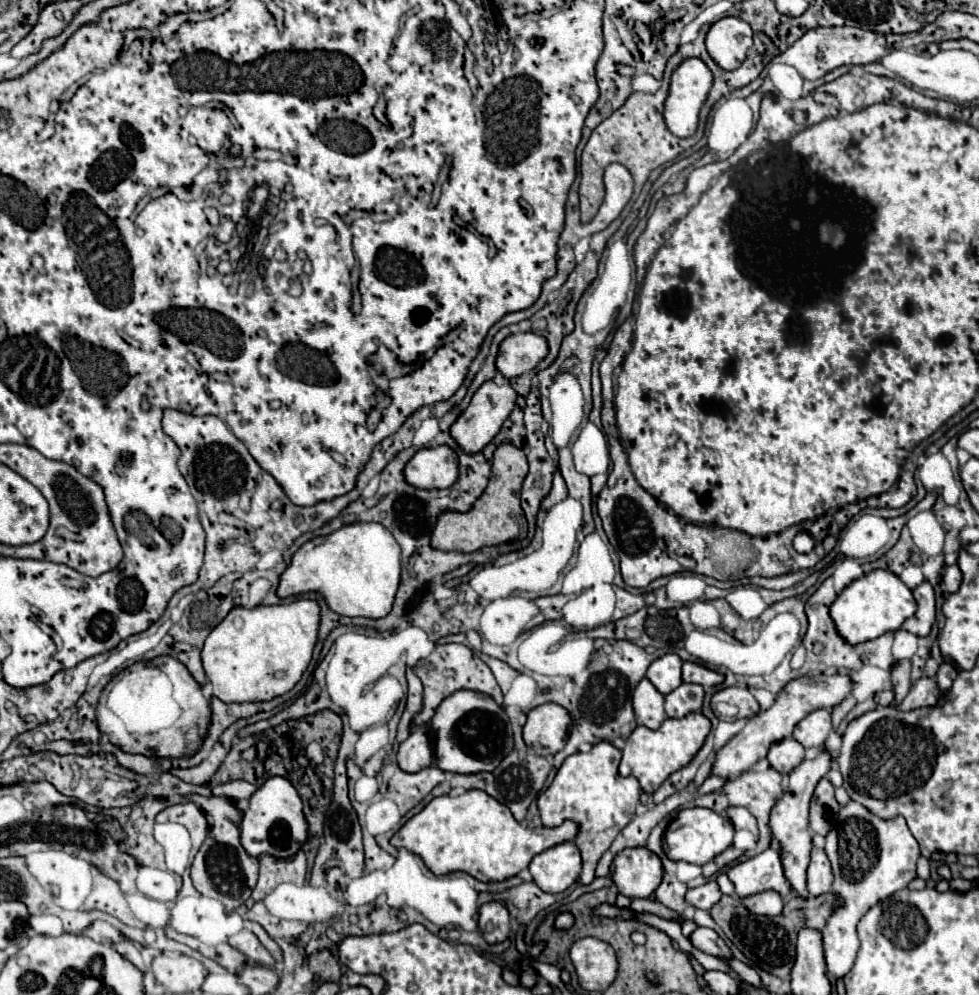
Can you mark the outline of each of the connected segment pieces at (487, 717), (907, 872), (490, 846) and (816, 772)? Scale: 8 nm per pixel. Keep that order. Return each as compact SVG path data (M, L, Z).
M458 690L444 698L430 722L430 738L436 744L436 766L444 772L474 774L494 770L514 746L512 726L502 710L490 696L474 690Z
M850 800L840 806L838 824L826 836L826 854L830 856L834 872L832 892L840 898L840 904L832 910L822 930L824 960L826 970L832 976L842 978L854 966L860 948L860 940L856 936L858 920L874 904L892 896L896 890L906 888L918 876L916 862L920 858L920 846L902 816L884 820L860 802Z
M468 790L460 796L438 796L424 810L414 814L390 840L396 848L408 848L418 854L426 868L444 876L456 870L468 872L482 882L498 882L528 868L532 856L578 836L578 824L566 820L556 828L522 826L508 806L500 804L482 790Z
M822 748L814 760L804 760L800 766L796 766L788 774L790 776L788 790L782 794L782 798L776 802L770 814L770 826L772 826L774 840L782 848L782 866L786 868L786 878L790 880L794 894L800 894L800 896L806 896L806 868L808 868L810 850L812 850L812 836L808 830L808 804L810 804L816 784L820 782L820 778L828 774L832 764L834 764L832 754L826 748Z

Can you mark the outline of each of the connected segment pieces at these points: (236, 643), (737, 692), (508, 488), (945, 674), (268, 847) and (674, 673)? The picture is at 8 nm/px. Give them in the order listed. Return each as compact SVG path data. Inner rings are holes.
M294 600L280 606L258 606L258 608L234 608L206 638L202 648L202 664L206 678L212 682L212 692L222 702L254 702L272 700L274 696L286 694L300 680L312 660L312 650L318 636L320 608L312 600Z
M728 686L728 688L718 690L712 696L712 710L714 712L716 712L718 702L726 702L726 704L732 704L738 708L738 714L734 716L734 720L750 718L760 710L760 704L756 702L756 698L750 694L750 690L746 686Z
M504 442L496 448L494 452L494 460L492 460L492 476L490 476L490 482L484 490L484 496L480 496L474 506L468 510L468 512L442 512L438 516L438 522L436 522L436 528L432 532L432 546L438 548L438 550L460 550L460 552L474 552L478 548L484 548L484 546L496 546L496 544L504 544L508 540L516 540L516 538L524 538L526 536L526 518L524 518L524 512L520 508L520 488L522 488L522 480L526 478L526 472L528 472L528 460L526 460L526 454L522 448L510 444L510 442Z
M942 662L940 664L940 670L936 674L936 680L938 680L938 686L940 686L940 692L946 692L946 688L950 688L950 684L954 682L954 676L956 676L956 666L950 664L950 662Z
M282 776L268 778L252 796L250 806L244 812L240 822L240 840L250 856L272 854L278 858L294 856L298 848L304 844L308 834L308 824L302 814L302 800L296 788Z
M664 654L664 656L658 656L648 672L646 672L646 678L662 692L662 694L668 694L672 692L674 688L678 688L682 684L682 660L678 654Z

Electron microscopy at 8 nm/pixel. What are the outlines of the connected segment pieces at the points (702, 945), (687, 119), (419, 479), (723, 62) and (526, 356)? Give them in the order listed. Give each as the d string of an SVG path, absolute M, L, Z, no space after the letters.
M696 928L696 932L692 932L692 936L690 936L690 942L698 950L702 950L706 954L712 954L712 956L732 956L728 946L710 928Z
M686 58L672 72L670 94L664 102L664 120L666 120L666 126L670 128L670 132L674 132L678 138L688 138L696 132L698 114L700 114L700 108L708 96L710 84L712 84L712 72L700 58Z
M448 446L422 448L404 466L404 478L414 488L448 488L458 478L458 458Z
M736 16L714 22L706 34L706 48L712 60L724 70L734 70L752 46L752 28Z
M532 332L512 334L500 342L496 356L496 370L504 378L516 378L530 372L548 352L548 344L542 336Z

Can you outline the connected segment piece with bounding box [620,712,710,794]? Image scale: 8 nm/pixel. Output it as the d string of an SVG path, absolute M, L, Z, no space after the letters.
M702 712L686 714L684 718L668 718L658 730L650 730L646 726L638 726L630 738L626 740L626 748L622 750L620 774L638 778L644 792L652 794L660 788L660 784L676 770L686 766L692 756L700 750L706 736L710 732L710 720Z

